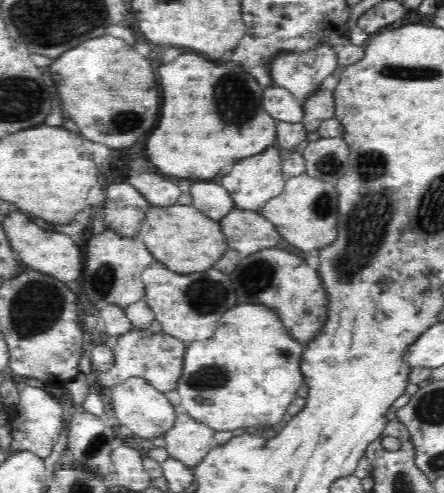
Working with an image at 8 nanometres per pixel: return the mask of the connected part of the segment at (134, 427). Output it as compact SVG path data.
M125 378L121 383L110 387L107 391L107 406L114 412L121 425L130 428L135 441L156 439L163 436L173 425L175 419L174 407L164 396L143 378Z

